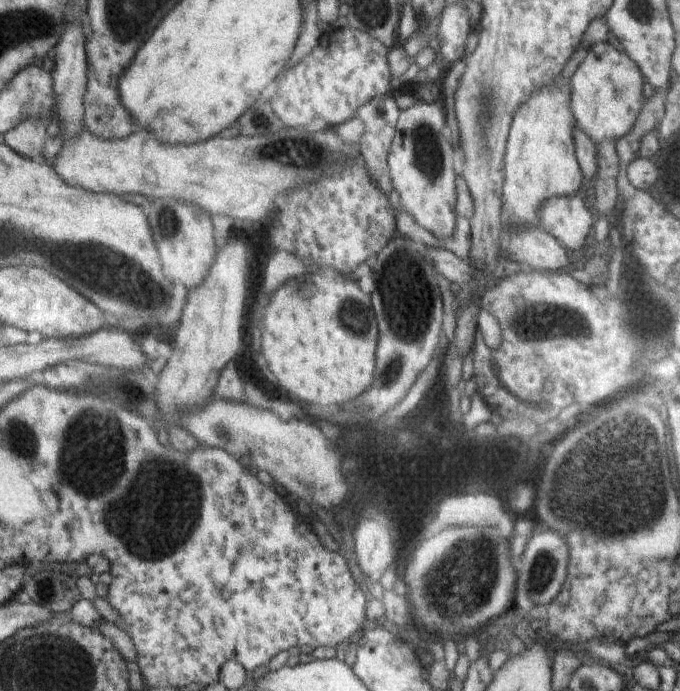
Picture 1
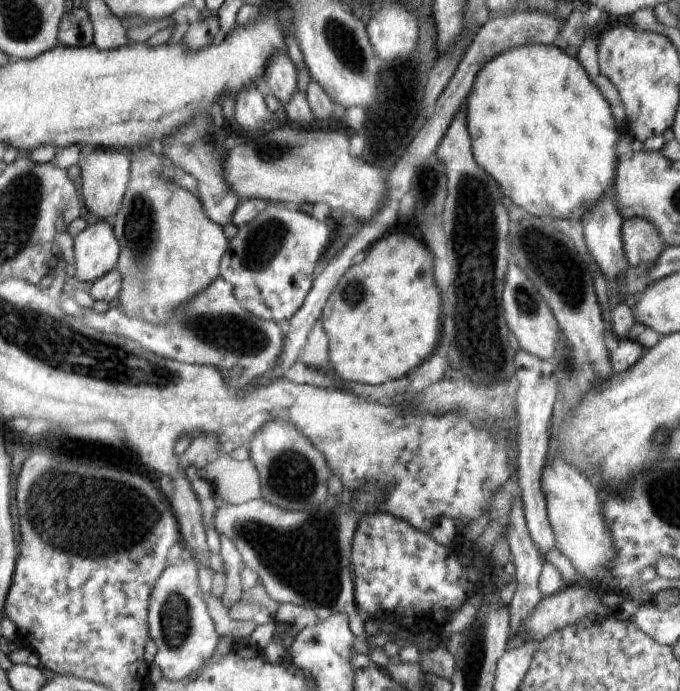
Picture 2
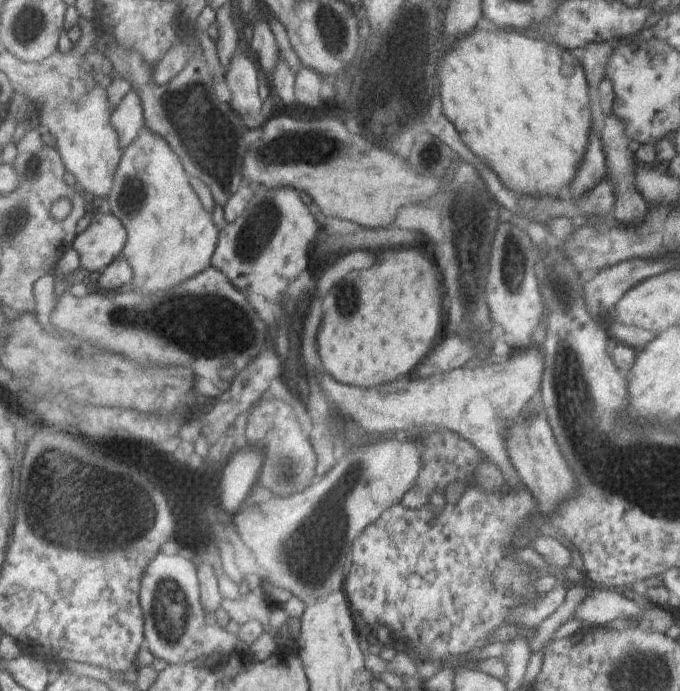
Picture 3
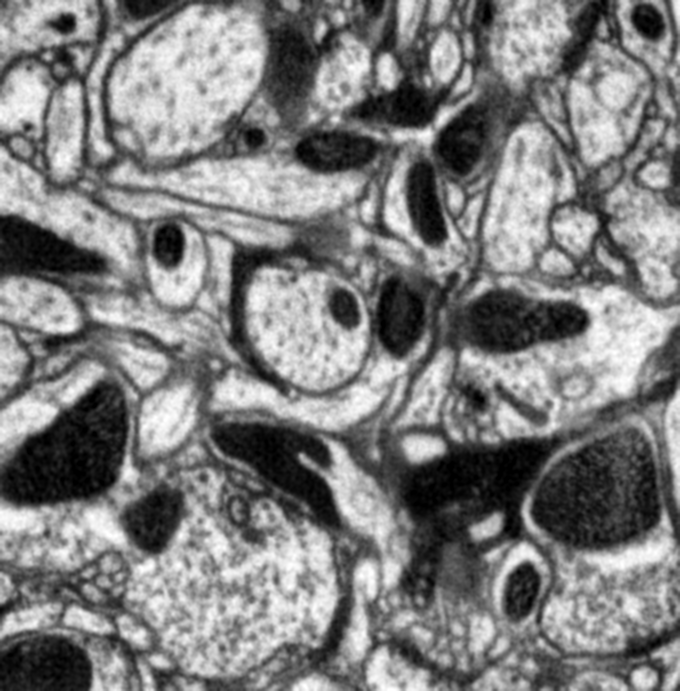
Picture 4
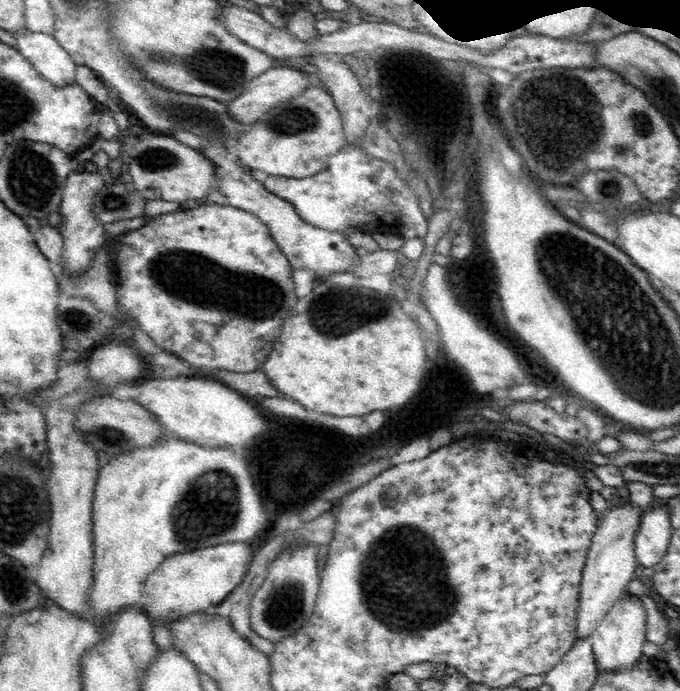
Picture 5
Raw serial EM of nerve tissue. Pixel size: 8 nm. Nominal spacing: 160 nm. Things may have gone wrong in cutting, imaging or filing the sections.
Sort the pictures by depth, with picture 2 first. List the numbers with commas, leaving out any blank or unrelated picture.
2, 3, 4, 1, 5

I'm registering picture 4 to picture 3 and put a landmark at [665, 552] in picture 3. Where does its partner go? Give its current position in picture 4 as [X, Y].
[14, 552]

